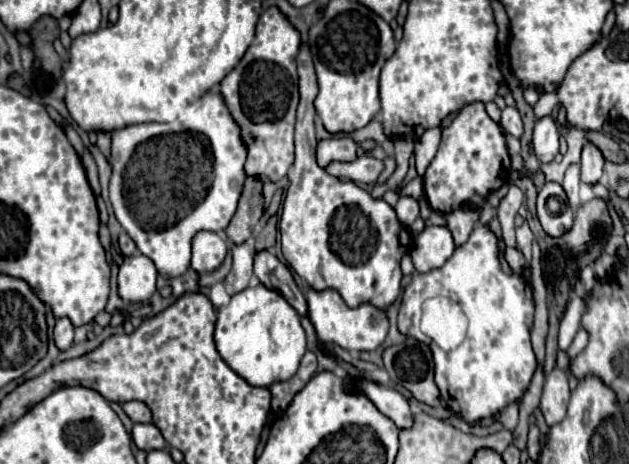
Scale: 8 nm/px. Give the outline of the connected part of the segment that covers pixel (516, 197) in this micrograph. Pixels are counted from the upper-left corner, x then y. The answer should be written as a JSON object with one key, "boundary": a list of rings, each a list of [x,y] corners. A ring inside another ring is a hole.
{"boundary":[[[508,190],[508,194],[498,204],[498,220],[502,224],[502,242],[506,246],[516,246],[516,234],[514,234],[514,216],[518,214],[522,206],[522,192],[520,190]]]}

